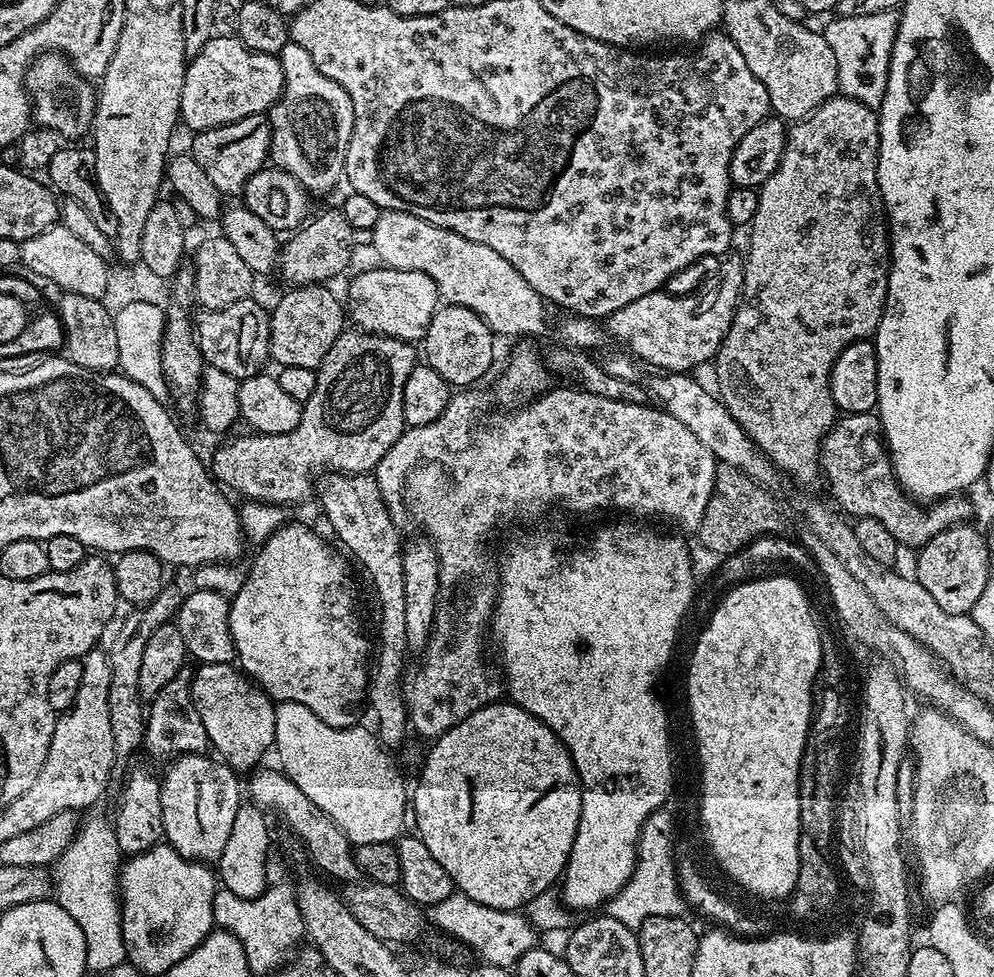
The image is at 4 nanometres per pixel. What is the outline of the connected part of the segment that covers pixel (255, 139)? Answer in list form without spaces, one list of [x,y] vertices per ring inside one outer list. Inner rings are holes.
[[[267,115],[247,116],[238,122],[223,124],[217,128],[208,128],[204,132],[195,133],[191,137],[192,148],[190,154],[198,166],[202,166],[214,186],[222,194],[228,192],[243,193],[246,182],[258,170],[269,163],[272,150],[272,128],[268,124]]]

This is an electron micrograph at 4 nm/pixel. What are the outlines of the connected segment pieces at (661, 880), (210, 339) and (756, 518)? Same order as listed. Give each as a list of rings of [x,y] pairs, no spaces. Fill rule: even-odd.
[[[667,807],[658,809],[640,831],[640,841],[636,847],[636,868],[632,877],[626,882],[618,894],[614,894],[606,905],[607,915],[618,918],[630,929],[640,929],[650,918],[666,918],[667,916],[683,917],[686,903],[680,892],[676,878],[675,858],[672,856],[674,841],[674,816]]]
[[[251,299],[234,302],[234,306],[226,306],[213,312],[201,311],[195,317],[196,341],[200,353],[204,355],[207,367],[222,370],[222,374],[230,374],[236,381],[251,376],[261,375],[264,363],[269,363],[268,343],[270,342],[270,312],[258,306]]]
[[[720,464],[714,478],[714,490],[710,494],[710,502],[706,502],[706,514],[702,514],[702,522],[698,529],[698,537],[712,552],[725,558],[733,552],[746,548],[748,544],[765,536],[775,537],[784,524],[784,516],[780,513],[780,504],[772,497],[773,493],[761,484],[755,484],[742,470],[734,466]]]

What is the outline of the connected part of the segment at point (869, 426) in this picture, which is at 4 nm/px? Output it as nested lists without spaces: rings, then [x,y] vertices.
[[[854,412],[837,419],[820,444],[820,466],[823,479],[828,479],[831,499],[841,512],[852,518],[878,518],[894,534],[897,545],[909,544],[913,550],[927,544],[942,530],[965,523],[972,512],[971,502],[960,494],[945,496],[927,507],[909,498],[892,469],[892,458],[880,431],[880,417],[872,412]]]

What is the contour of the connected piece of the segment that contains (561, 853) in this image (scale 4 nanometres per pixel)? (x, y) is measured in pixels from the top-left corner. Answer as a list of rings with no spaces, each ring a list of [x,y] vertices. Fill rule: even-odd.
[[[497,702],[474,710],[474,714],[462,718],[458,726],[435,737],[431,744],[432,749],[429,750],[428,757],[425,755],[419,765],[420,781],[417,782],[416,789],[413,787],[410,792],[410,812],[412,816],[416,815],[415,835],[426,844],[430,853],[434,854],[435,861],[446,870],[462,895],[474,898],[474,902],[482,902],[482,906],[494,906],[494,910],[514,912],[523,909],[534,898],[538,898],[538,894],[549,891],[555,880],[557,883],[563,877],[564,867],[568,864],[574,846],[582,810],[582,794],[580,779],[566,746],[556,737],[554,730],[550,730],[550,726],[546,726],[525,708],[519,708],[511,702]]]

